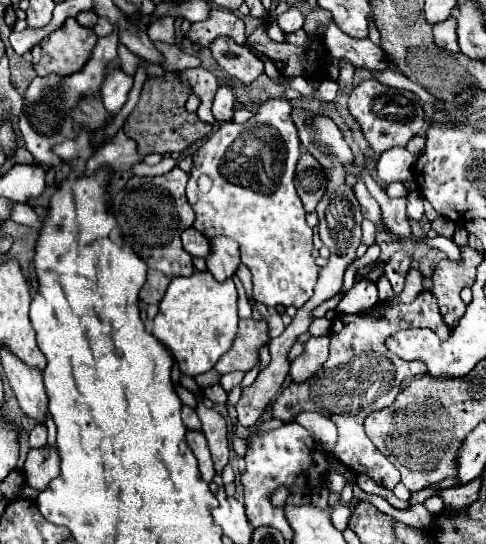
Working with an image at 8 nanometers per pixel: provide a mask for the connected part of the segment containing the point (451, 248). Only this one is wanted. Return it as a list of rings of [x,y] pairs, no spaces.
[[[437,236],[435,238],[422,237],[422,243],[441,250],[446,254],[448,259],[456,263],[462,262],[460,249],[452,240],[449,240],[443,236]]]

